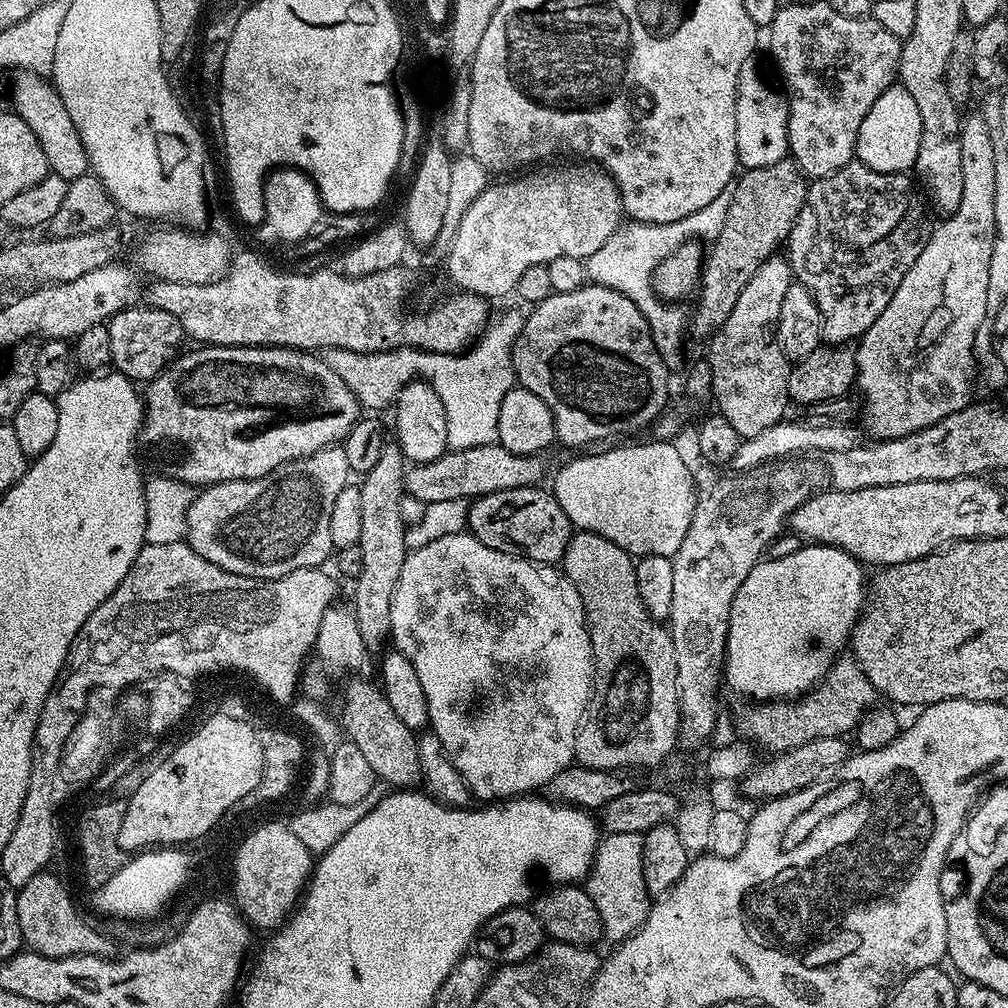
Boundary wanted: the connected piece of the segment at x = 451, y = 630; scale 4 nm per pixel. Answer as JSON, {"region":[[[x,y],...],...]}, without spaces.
{"region":[[[467,530],[446,534],[438,538],[438,542],[430,542],[430,546],[409,551],[402,566],[402,574],[398,574],[398,586],[394,586],[394,598],[390,598],[390,626],[390,640],[396,643],[393,644],[395,651],[406,654],[406,658],[414,662],[414,671],[422,682],[430,730],[438,742],[442,742],[445,754],[477,801],[499,802],[505,798],[535,793],[543,789],[550,778],[554,778],[554,774],[562,774],[562,770],[572,767],[576,760],[576,731],[584,711],[588,709],[588,698],[592,695],[592,647],[588,623],[584,620],[582,598],[557,565],[534,562],[494,550],[478,542],[478,538],[474,538]]]}

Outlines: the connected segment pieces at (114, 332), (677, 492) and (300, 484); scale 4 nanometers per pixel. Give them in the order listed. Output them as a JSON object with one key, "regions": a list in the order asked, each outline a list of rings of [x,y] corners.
{"regions":[[[[124,308],[115,312],[106,323],[110,330],[111,367],[133,382],[147,382],[155,378],[176,359],[182,348],[180,343],[186,340],[182,322],[178,322],[174,314],[166,314],[166,310],[157,308]]],[[[652,440],[648,444],[624,444],[593,456],[580,454],[556,476],[550,491],[566,510],[573,529],[610,538],[618,546],[644,548],[649,556],[676,555],[682,529],[690,526],[698,487],[675,443]]],[[[332,445],[316,451],[312,455],[306,455],[297,460],[286,462],[282,466],[275,468],[270,474],[266,474],[262,478],[254,478],[253,480],[227,480],[221,484],[210,484],[203,489],[204,492],[195,497],[190,506],[190,510],[186,514],[186,543],[188,543],[194,551],[202,554],[202,558],[206,558],[206,562],[214,562],[214,566],[218,566],[227,572],[233,572],[239,576],[249,576],[250,578],[258,578],[259,580],[273,580],[279,576],[290,574],[299,568],[321,567],[324,560],[331,557],[333,553],[332,539],[330,538],[330,513],[334,508],[334,501],[338,498],[339,491],[345,488],[350,480],[350,471],[347,466],[346,456],[343,447]]]]}

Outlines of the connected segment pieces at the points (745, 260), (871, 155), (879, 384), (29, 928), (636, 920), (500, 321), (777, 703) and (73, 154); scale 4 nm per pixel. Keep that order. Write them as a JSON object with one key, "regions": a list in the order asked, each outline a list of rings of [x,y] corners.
{"regions":[[[[785,158],[774,162],[772,166],[750,168],[739,173],[738,179],[731,185],[728,196],[726,218],[722,230],[718,230],[715,240],[707,249],[702,265],[696,309],[690,312],[690,332],[696,336],[711,337],[730,318],[742,286],[766,262],[777,253],[776,248],[785,243],[791,228],[802,210],[809,181],[795,160]]],[[[899,82],[894,83],[885,92],[878,94],[878,102],[874,102],[874,106],[870,106],[870,114],[866,114],[866,118],[862,118],[862,126],[858,126],[855,159],[869,167],[870,170],[907,173],[909,170],[915,169],[918,146],[922,146],[922,114],[918,114],[918,106],[914,103],[910,90],[906,90]]],[[[965,115],[960,121],[960,141],[962,142],[962,202],[958,202],[958,210],[954,210],[952,216],[946,216],[933,227],[929,234],[929,241],[925,249],[919,254],[917,261],[906,271],[906,276],[894,290],[894,298],[890,298],[886,310],[874,318],[874,326],[866,330],[860,337],[854,348],[856,357],[856,382],[855,387],[860,388],[860,396],[864,399],[864,428],[869,432],[873,441],[897,440],[906,434],[914,434],[923,428],[929,428],[938,423],[942,418],[954,414],[958,410],[967,408],[973,403],[972,383],[977,383],[978,373],[976,371],[976,359],[972,353],[974,346],[974,334],[978,334],[978,326],[982,326],[982,318],[986,318],[986,289],[990,287],[990,254],[994,254],[994,238],[996,227],[994,226],[994,162],[998,155],[998,144],[994,139],[994,132],[990,129],[989,121],[983,115]]],[[[45,870],[34,874],[26,886],[18,889],[18,926],[24,935],[24,944],[39,956],[46,958],[66,958],[67,956],[103,956],[115,957],[118,953],[117,944],[104,932],[91,928],[80,917],[68,888],[52,873]]],[[[610,832],[596,845],[596,859],[586,877],[586,890],[590,894],[590,902],[594,902],[594,910],[598,910],[598,918],[602,920],[605,941],[619,942],[633,936],[648,917],[650,897],[646,878],[642,878],[643,849],[644,838],[639,832]]],[[[512,308],[493,319],[480,334],[480,339],[463,354],[423,352],[420,348],[391,348],[385,352],[355,352],[329,348],[328,364],[346,382],[346,386],[365,409],[384,408],[393,403],[396,395],[412,380],[427,380],[442,398],[446,410],[446,438],[449,449],[473,448],[497,443],[498,409],[502,398],[517,383],[512,365],[512,347],[522,334],[525,313]]],[[[841,654],[833,660],[830,670],[820,683],[810,692],[795,698],[765,700],[752,706],[752,709],[740,720],[740,732],[745,741],[751,742],[757,749],[765,748],[765,753],[775,754],[794,750],[794,746],[806,746],[806,742],[814,742],[818,738],[847,737],[860,723],[864,714],[877,703],[878,693],[870,678],[862,670],[862,666],[851,654]]],[[[20,70],[12,80],[12,104],[17,116],[30,126],[34,138],[38,138],[38,146],[42,146],[42,154],[46,154],[48,171],[58,174],[69,182],[89,171],[88,151],[82,146],[80,131],[70,122],[70,114],[66,110],[66,102],[58,94],[56,85],[47,75],[31,70]]]]}

